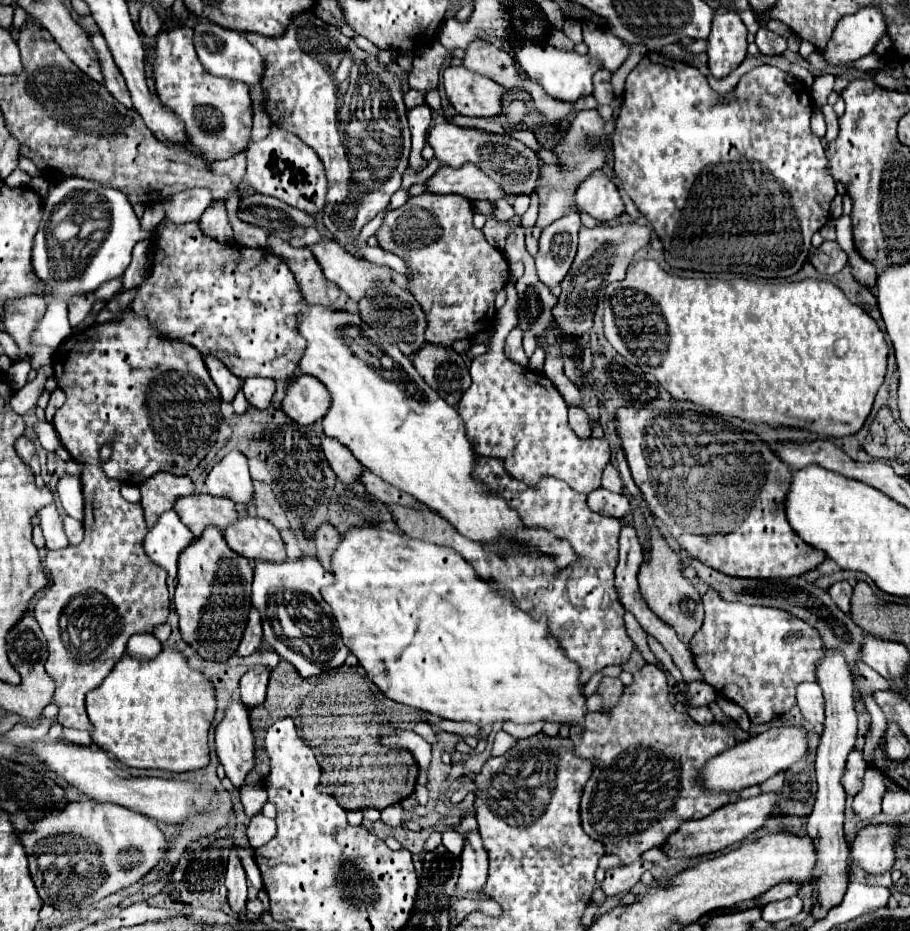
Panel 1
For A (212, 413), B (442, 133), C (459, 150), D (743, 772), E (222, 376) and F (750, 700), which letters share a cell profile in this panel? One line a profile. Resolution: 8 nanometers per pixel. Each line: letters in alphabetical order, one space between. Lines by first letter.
A
B C
D
E
F

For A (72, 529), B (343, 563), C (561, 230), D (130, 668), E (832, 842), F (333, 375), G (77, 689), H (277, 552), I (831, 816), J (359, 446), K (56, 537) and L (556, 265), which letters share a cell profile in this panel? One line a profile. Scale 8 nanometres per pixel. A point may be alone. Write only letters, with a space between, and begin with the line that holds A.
A
B
C L
D
E I
F J
G
H
K

